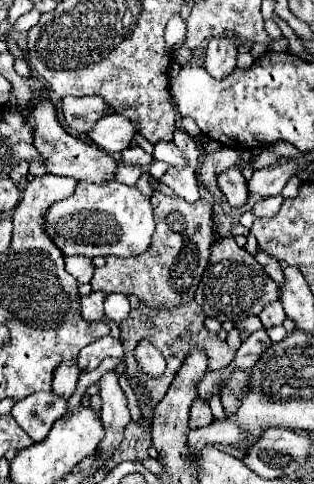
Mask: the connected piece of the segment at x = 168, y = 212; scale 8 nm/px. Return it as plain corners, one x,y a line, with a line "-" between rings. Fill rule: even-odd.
155,192
151,196
151,206
157,222
151,248
143,256
135,258
107,256
107,264
103,268
95,268
91,286
93,290
101,290
107,294
135,294
147,306
177,306
181,302
193,300
195,288
209,264
211,246
215,242
211,230
213,204
203,198
189,204
183,198
171,198

